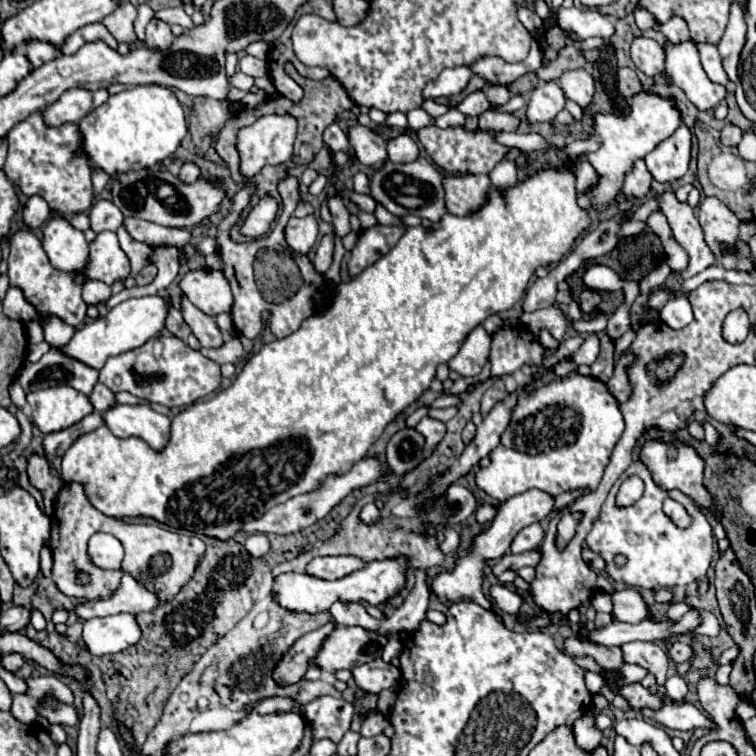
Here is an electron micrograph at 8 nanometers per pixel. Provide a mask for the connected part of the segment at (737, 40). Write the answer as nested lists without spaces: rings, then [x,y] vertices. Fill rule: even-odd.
[[[733,2],[729,24],[725,28],[721,42],[717,44],[721,60],[723,60],[723,70],[733,82],[739,80],[737,70],[739,70],[739,54],[743,44],[745,44],[745,12],[743,12],[743,6]]]

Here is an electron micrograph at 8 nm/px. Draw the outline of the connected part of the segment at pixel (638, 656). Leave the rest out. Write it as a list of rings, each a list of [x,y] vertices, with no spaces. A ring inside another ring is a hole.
[[[629,642],[621,646],[621,652],[625,662],[643,666],[649,674],[655,676],[657,686],[665,686],[669,656],[667,656],[667,650],[663,652],[663,648],[657,642]],[[663,674],[665,674],[665,680],[659,680],[663,678]]]

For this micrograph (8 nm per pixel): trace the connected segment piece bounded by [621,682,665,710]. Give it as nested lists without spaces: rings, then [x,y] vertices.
[[[639,682],[631,684],[631,686],[621,686],[621,694],[629,700],[629,704],[639,710],[639,708],[659,708],[665,700],[665,696],[659,694],[651,694],[647,688],[643,688]]]

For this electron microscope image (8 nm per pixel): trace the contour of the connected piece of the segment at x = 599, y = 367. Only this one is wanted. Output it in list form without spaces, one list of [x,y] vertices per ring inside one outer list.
[[[601,332],[601,354],[591,364],[591,376],[607,382],[613,376],[613,340]]]

